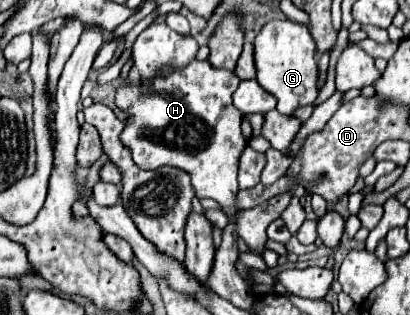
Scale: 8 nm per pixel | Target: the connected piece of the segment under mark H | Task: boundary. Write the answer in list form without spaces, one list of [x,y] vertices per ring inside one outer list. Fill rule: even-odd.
[[[194,59],[194,63],[188,63],[188,65],[182,67],[182,69],[162,69],[162,71],[152,79],[150,87],[144,87],[144,85],[122,85],[122,87],[118,87],[118,91],[116,91],[116,107],[126,113],[126,125],[124,125],[124,131],[122,131],[122,135],[120,135],[120,141],[122,141],[124,147],[130,149],[134,163],[136,163],[140,169],[144,169],[144,171],[154,171],[154,169],[160,169],[160,167],[164,167],[164,165],[174,167],[174,169],[180,169],[180,171],[186,171],[186,173],[190,175],[192,187],[194,187],[194,191],[196,191],[196,197],[198,197],[198,199],[202,199],[202,197],[214,199],[214,201],[222,207],[222,211],[226,211],[226,215],[230,215],[230,219],[234,219],[234,215],[238,213],[238,209],[236,209],[236,205],[234,205],[236,193],[238,193],[238,181],[236,181],[236,175],[238,175],[238,157],[240,157],[240,153],[244,151],[244,147],[248,145],[246,137],[244,137],[242,131],[240,131],[240,117],[242,117],[242,113],[232,105],[232,93],[236,91],[238,83],[240,83],[240,79],[238,79],[232,71],[214,69],[214,67],[210,67],[208,61],[196,61],[196,59]]]

